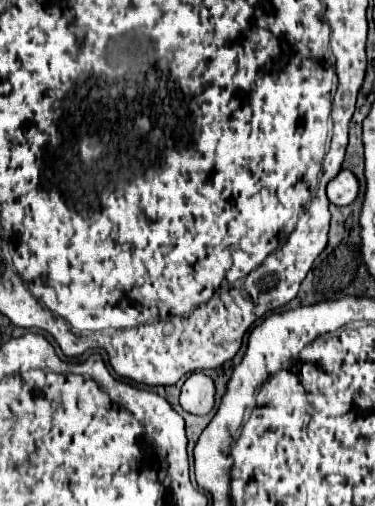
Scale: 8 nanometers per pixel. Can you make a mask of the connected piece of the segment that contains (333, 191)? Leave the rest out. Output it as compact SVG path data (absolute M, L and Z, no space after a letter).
M340 170L340 174L328 184L328 200L336 206L352 204L358 196L358 178L350 170Z

